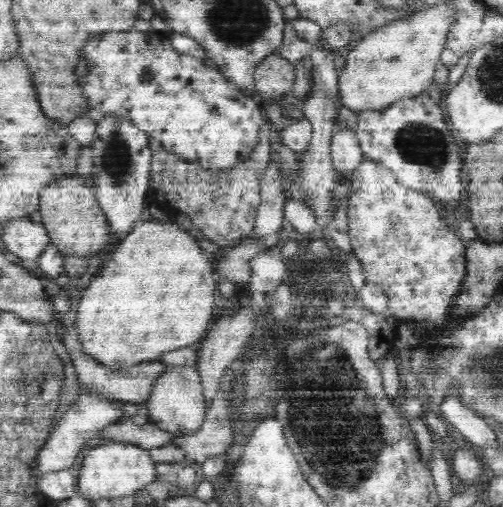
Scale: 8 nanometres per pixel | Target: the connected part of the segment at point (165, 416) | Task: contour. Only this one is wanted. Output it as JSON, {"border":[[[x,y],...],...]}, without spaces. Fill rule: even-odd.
{"border":[[[166,367],[166,370],[154,381],[150,396],[141,405],[148,408],[149,422],[154,423],[160,430],[169,431],[173,436],[179,437],[198,430],[205,420],[207,408],[197,368]]]}

